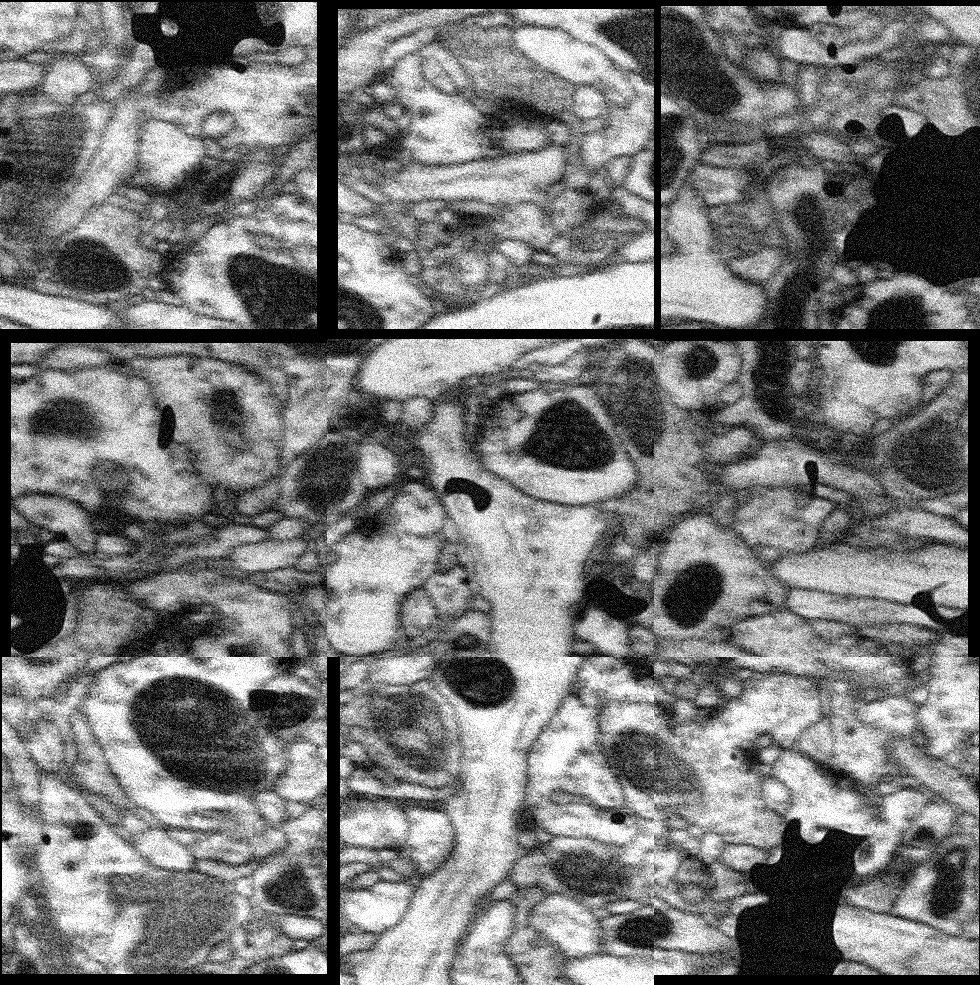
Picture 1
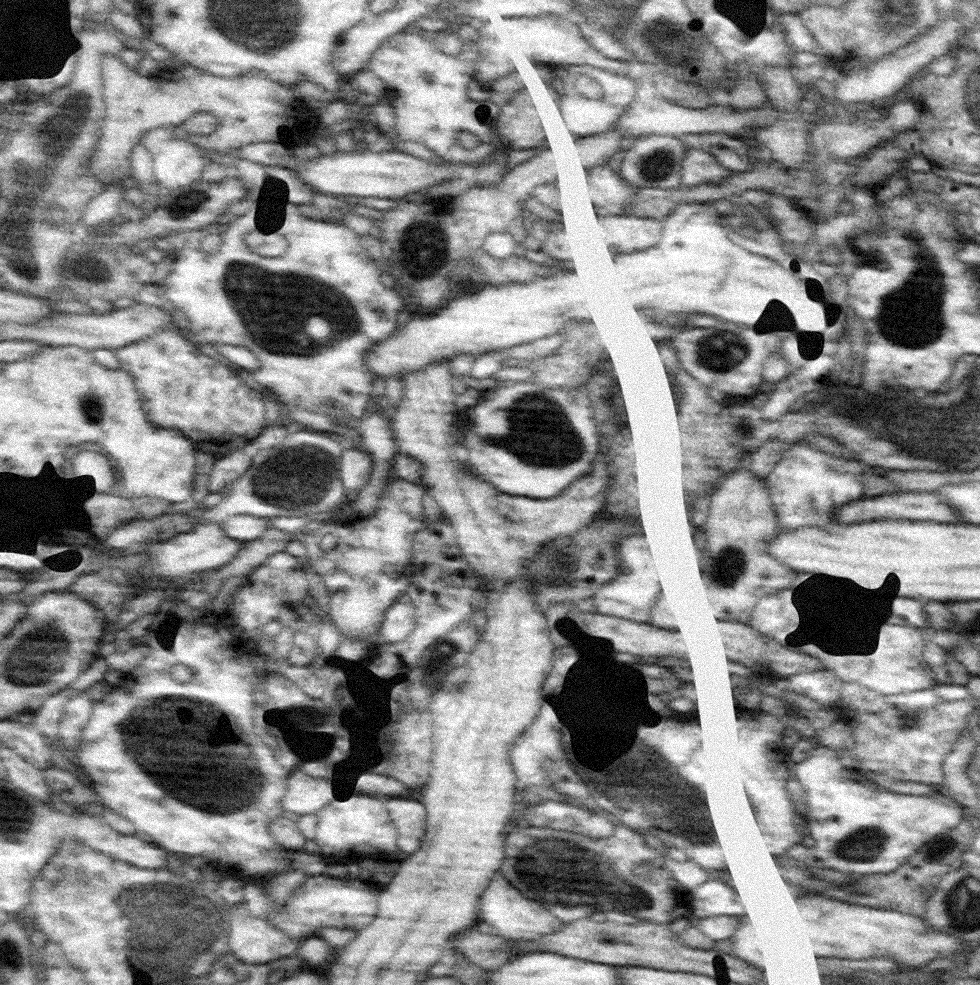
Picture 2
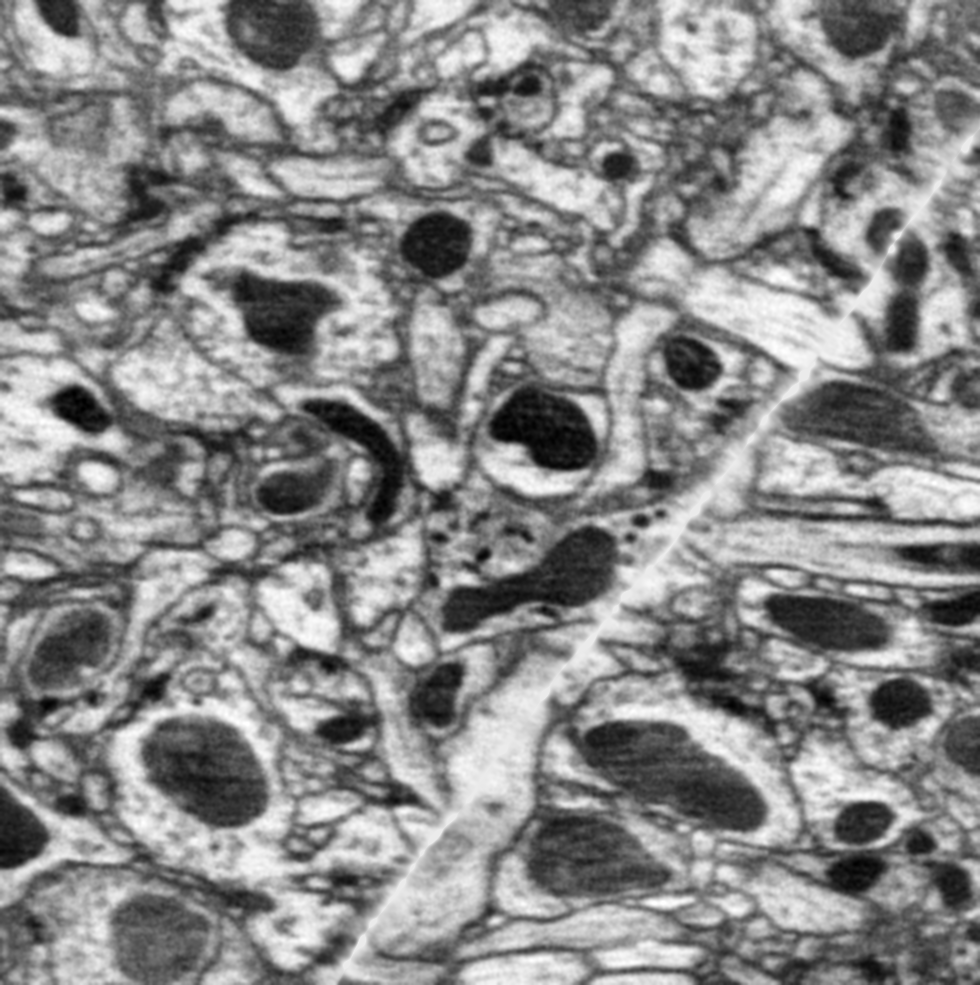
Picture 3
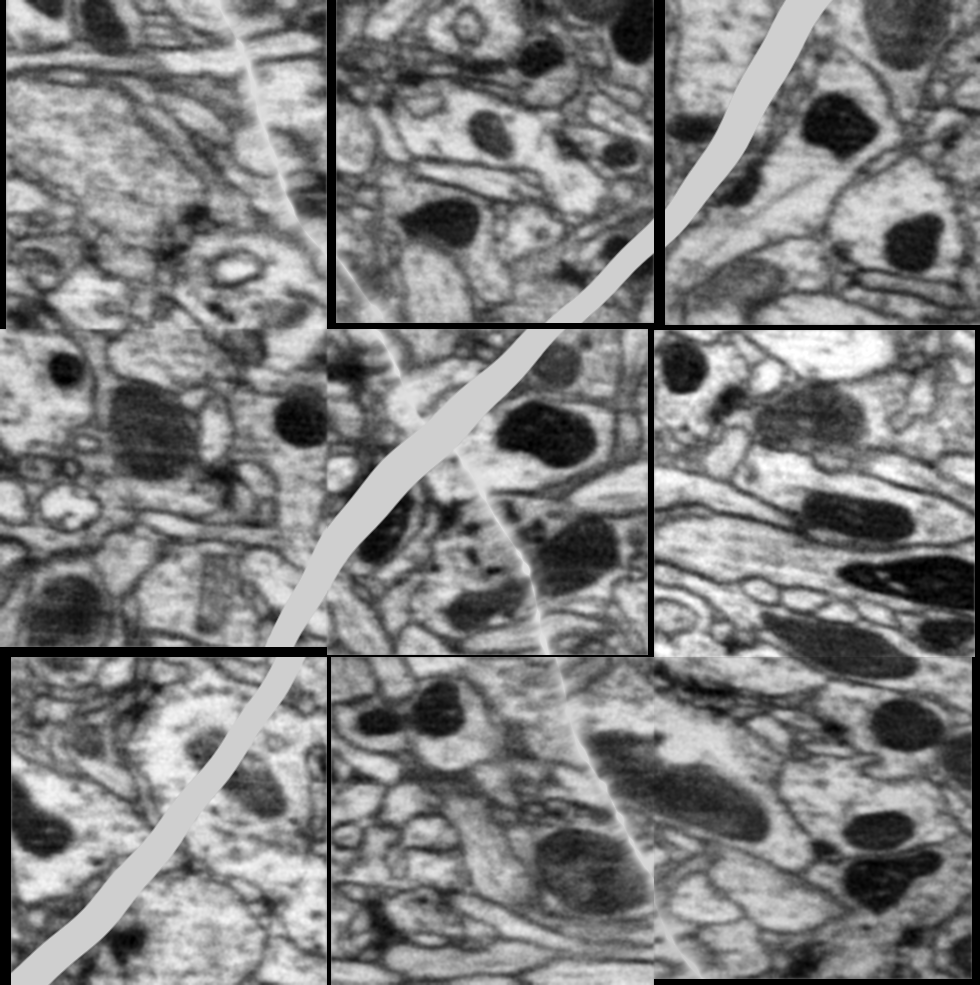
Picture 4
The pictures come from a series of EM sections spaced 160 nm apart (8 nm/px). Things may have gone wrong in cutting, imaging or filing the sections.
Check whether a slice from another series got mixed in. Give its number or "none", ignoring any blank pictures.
none

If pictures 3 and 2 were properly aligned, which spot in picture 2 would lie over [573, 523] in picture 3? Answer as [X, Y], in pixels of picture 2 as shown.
[555, 521]

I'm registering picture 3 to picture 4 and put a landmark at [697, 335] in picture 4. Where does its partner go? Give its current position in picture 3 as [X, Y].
[697, 334]

